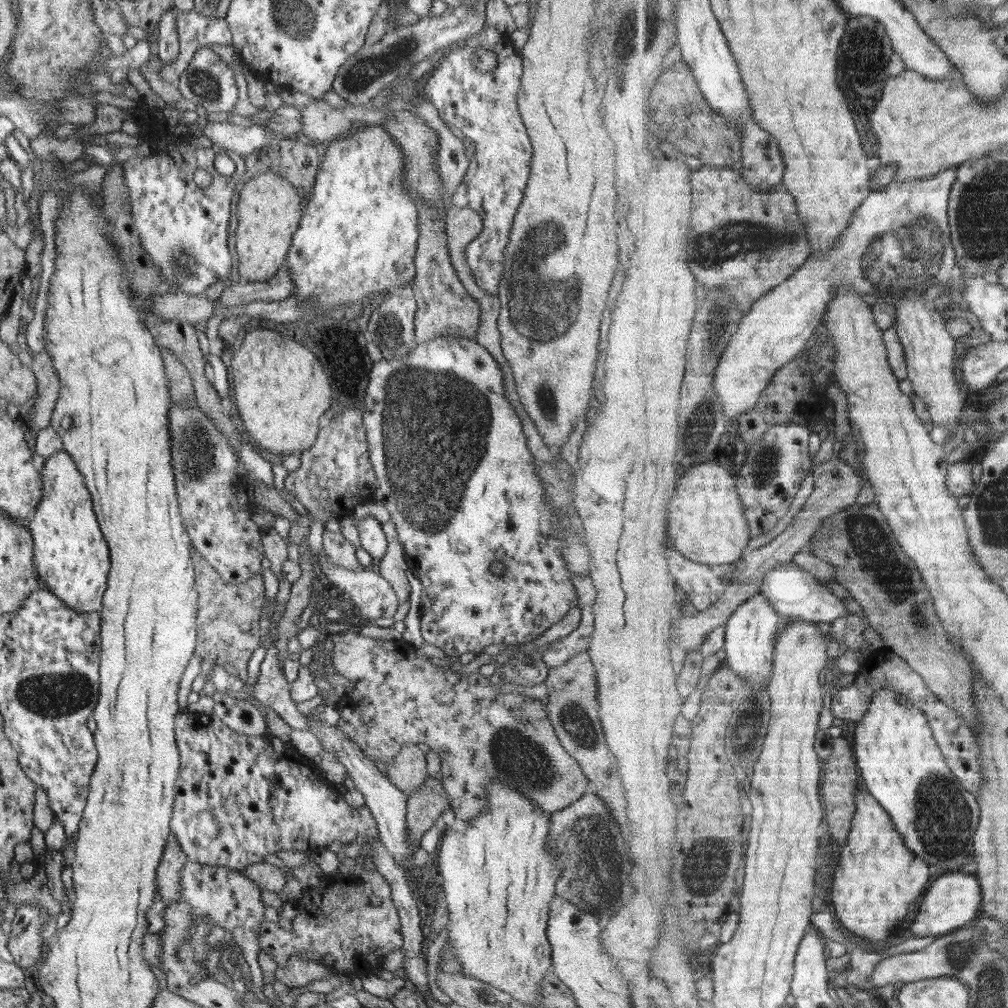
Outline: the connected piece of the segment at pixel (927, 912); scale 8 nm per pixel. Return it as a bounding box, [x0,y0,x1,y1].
[909,872,984,937]

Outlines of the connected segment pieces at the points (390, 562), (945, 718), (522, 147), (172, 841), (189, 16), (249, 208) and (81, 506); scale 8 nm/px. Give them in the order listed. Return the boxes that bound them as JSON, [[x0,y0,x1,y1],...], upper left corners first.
[[379,519,410,602],[830,645,987,797],[420,24,532,296],[156,832,187,906],[146,9,231,83],[234,170,304,281],[27,450,110,614]]

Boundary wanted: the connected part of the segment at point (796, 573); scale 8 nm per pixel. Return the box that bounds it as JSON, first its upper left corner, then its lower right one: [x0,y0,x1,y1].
[760,561,850,624]

